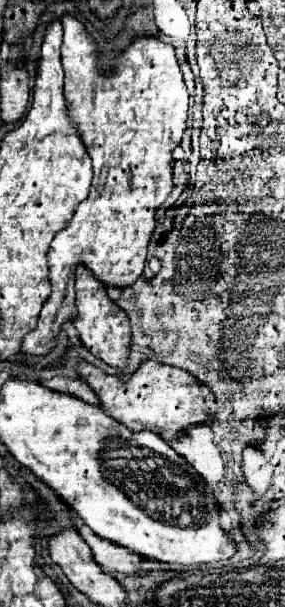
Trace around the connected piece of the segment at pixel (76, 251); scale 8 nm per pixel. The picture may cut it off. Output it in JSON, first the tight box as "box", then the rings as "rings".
{"box":[21,16,189,356],"rings":[[[73,16],[63,18],[63,46],[61,46],[61,64],[65,72],[65,104],[67,116],[71,124],[81,134],[83,146],[93,160],[93,184],[89,198],[83,200],[73,220],[65,230],[61,230],[51,248],[47,252],[49,264],[49,280],[51,280],[51,296],[41,308],[37,328],[29,332],[21,342],[21,352],[29,356],[47,356],[55,344],[57,336],[65,322],[77,316],[75,308],[75,270],[77,266],[85,266],[91,274],[103,282],[105,286],[127,288],[141,274],[147,260],[147,246],[155,230],[155,212],[163,206],[167,196],[173,190],[173,150],[181,144],[181,138],[187,130],[187,110],[189,110],[189,92],[183,82],[175,50],[173,46],[157,40],[157,38],[135,38],[135,42],[121,54],[117,54],[117,66],[111,76],[103,76],[95,64],[99,62],[99,54],[95,54],[95,42],[87,34],[85,26],[77,22]]]}

